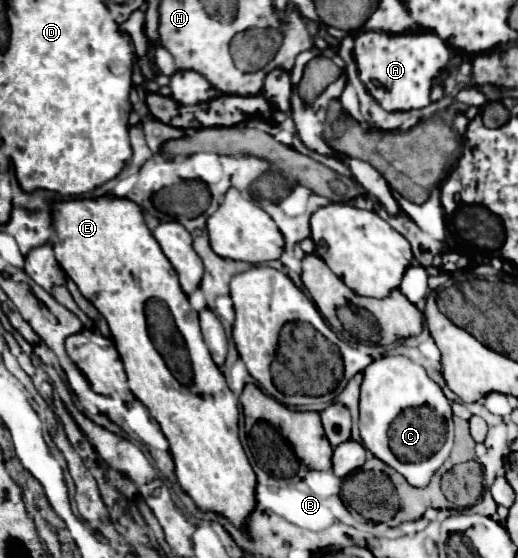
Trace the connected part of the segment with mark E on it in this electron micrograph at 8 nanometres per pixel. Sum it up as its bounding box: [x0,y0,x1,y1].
[53,196,257,530]

